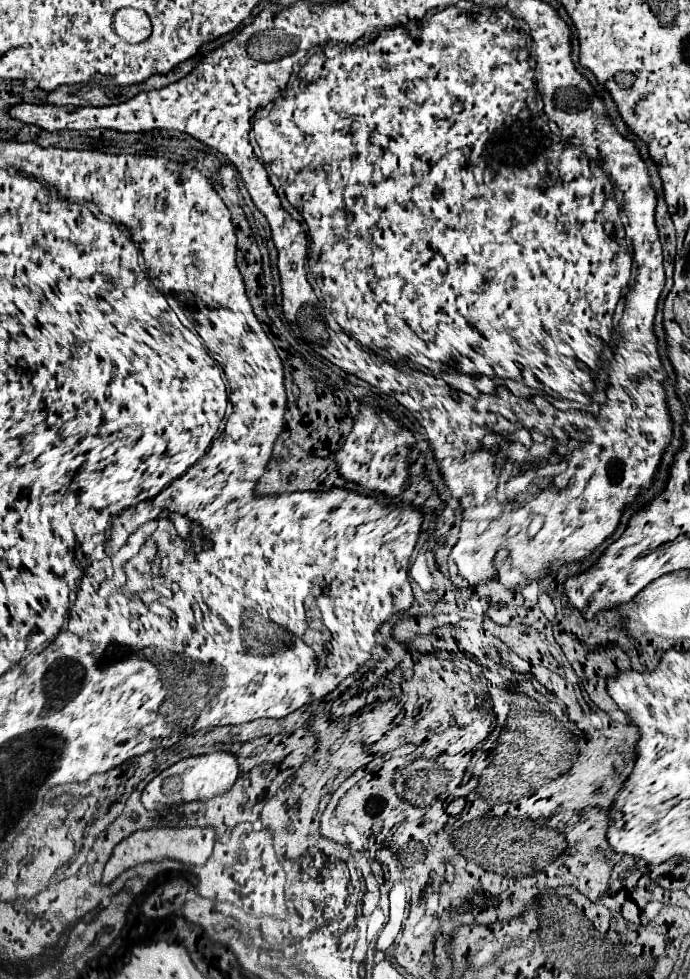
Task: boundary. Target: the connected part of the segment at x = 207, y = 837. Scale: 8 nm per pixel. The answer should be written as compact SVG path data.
M148 829L148 831L136 831L130 837L126 837L120 845L116 845L110 861L104 867L102 885L110 885L120 873L124 873L130 867L136 867L146 861L162 861L162 859L174 859L188 865L204 865L208 857L212 855L214 847L214 829Z

